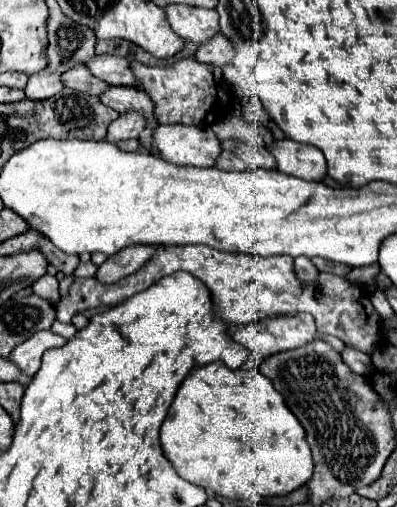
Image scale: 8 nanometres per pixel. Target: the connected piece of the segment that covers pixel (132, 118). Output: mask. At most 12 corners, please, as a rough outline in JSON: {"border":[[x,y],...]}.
{"border":[[120,116],[108,126],[108,142],[136,138],[144,130],[144,116]]}

